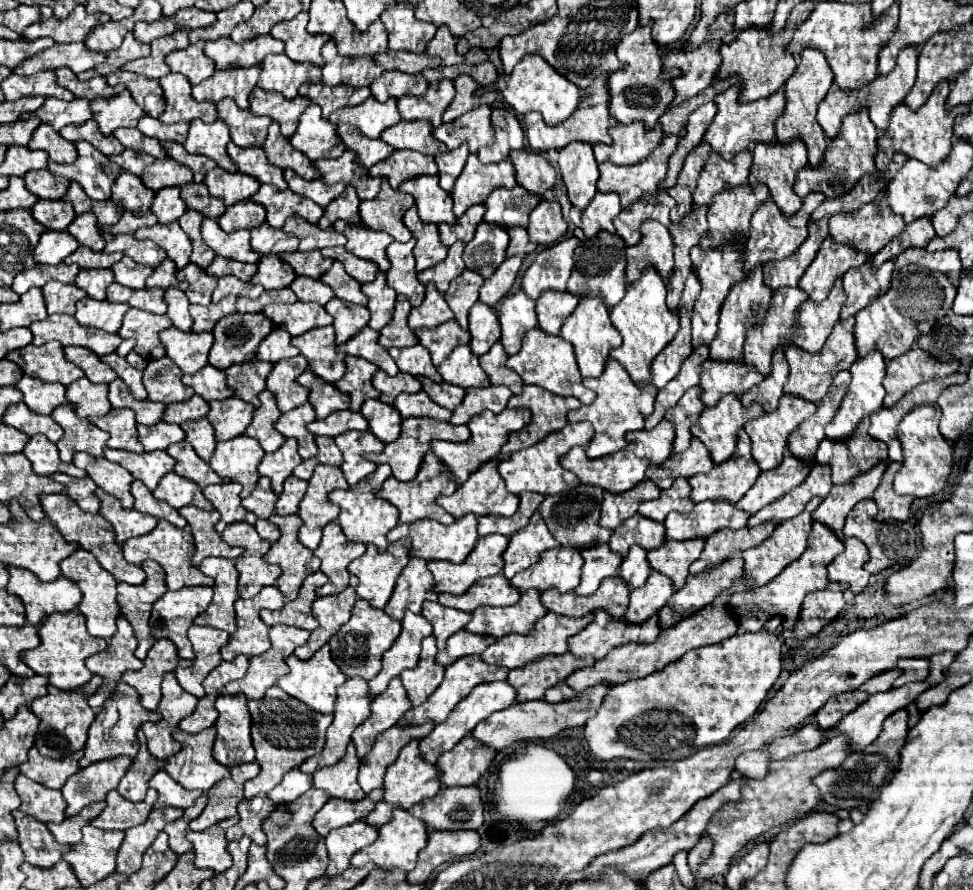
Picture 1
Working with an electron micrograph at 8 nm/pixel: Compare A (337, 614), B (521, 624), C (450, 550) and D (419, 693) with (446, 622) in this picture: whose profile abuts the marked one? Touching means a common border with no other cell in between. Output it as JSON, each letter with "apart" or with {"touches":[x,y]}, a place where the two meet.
{"A":"apart","B":{"touches":[468,622]},"C":"apart","D":{"touches":[435,642]}}

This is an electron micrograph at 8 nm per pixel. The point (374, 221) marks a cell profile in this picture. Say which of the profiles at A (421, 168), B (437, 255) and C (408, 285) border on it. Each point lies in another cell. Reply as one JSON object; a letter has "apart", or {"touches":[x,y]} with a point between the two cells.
{"A":{"touches":[389,183]},"B":{"touches":[404,224]},"C":{"touches":[403,242]}}

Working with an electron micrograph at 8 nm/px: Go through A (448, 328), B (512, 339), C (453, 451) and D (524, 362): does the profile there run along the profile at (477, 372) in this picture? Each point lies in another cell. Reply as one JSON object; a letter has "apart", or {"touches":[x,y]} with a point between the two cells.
{"A":{"touches":[451,352]},"B":"apart","C":"apart","D":"apart"}

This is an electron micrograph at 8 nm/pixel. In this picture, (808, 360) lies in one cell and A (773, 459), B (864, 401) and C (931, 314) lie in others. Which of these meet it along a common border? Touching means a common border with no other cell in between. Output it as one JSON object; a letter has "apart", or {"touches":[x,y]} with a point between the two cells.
{"A":{"touches":[800,398]},"B":{"touches":[852,363]},"C":{"touches":[853,337]}}

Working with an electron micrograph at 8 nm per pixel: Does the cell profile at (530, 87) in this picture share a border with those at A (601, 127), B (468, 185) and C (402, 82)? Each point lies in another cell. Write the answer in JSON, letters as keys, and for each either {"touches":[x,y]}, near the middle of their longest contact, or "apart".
{"A":{"touches":[558,122]},"B":"apart","C":"apart"}

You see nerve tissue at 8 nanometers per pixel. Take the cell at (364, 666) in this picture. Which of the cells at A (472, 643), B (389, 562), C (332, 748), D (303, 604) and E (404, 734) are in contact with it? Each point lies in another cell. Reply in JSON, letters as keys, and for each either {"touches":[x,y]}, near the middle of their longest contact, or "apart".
{"A":"apart","B":{"touches":[370,604]},"C":{"touches":[358,677]},"D":"apart","E":"apart"}

